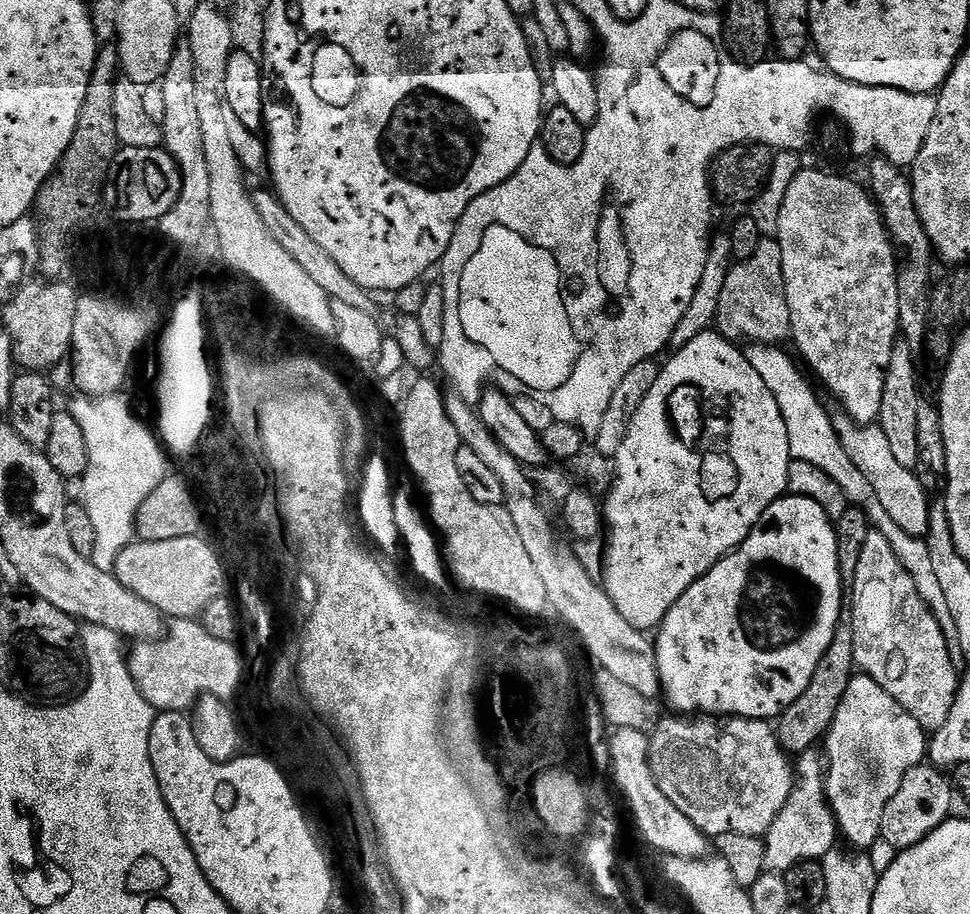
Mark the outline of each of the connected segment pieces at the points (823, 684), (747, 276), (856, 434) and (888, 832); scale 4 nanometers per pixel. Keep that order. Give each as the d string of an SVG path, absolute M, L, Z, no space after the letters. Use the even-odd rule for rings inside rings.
M846 602L840 608L834 638L831 639L830 646L818 662L809 686L778 718L780 724L777 723L776 733L785 752L797 756L808 748L815 747L827 735L838 706L845 697L846 687L856 674L853 646L853 606L850 602Z
M762 238L750 258L735 261L726 274L726 286L722 286L722 298L718 298L718 314L715 331L733 342L751 342L753 344L783 345L791 337L790 306L786 306L786 290L782 278L782 250L780 241L775 238Z
M843 414L833 415L832 425L846 454L850 454L850 462L854 462L858 470L862 470L866 482L870 482L870 486L874 489L874 498L882 502L882 507L886 509L886 514L890 514L890 519L898 526L902 526L906 534L927 537L930 526L929 495L918 482L915 471L902 466L894 459L890 441L887 440L884 431L878 426L861 426Z
M925 762L917 768L912 768L902 784L898 786L898 794L886 802L886 810L882 810L882 826L880 839L890 842L898 850L912 848L922 838L929 836L938 826L949 819L954 800L954 788L949 777L939 768L933 768L931 763Z

